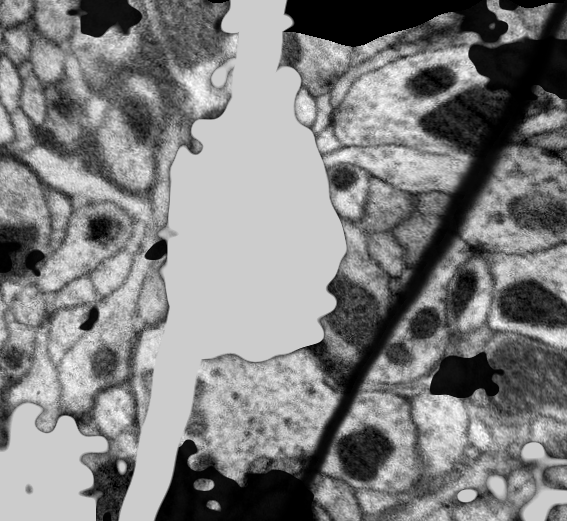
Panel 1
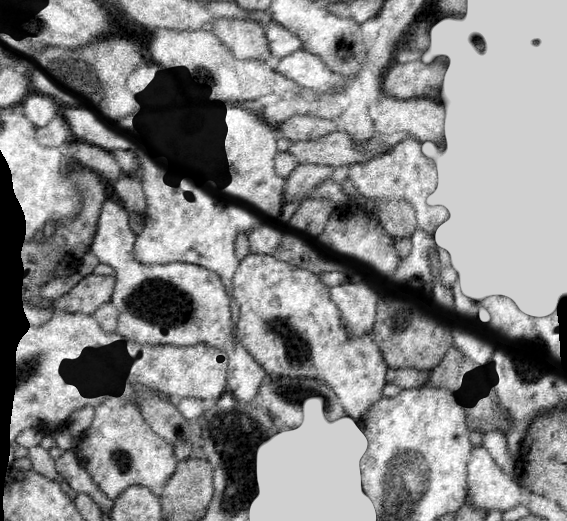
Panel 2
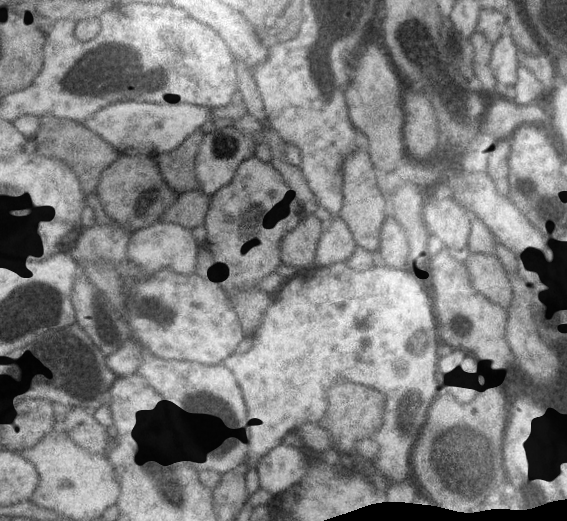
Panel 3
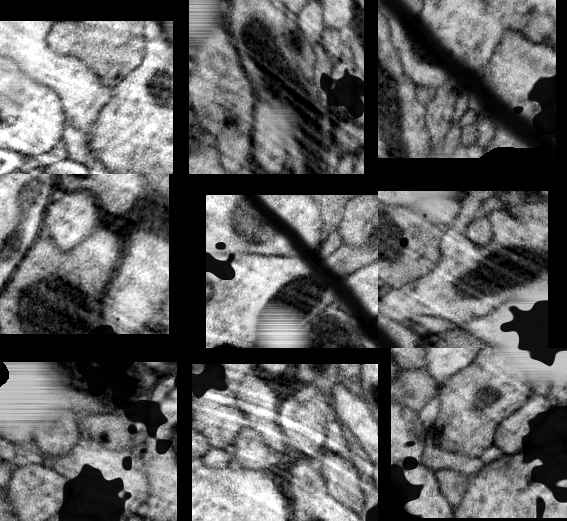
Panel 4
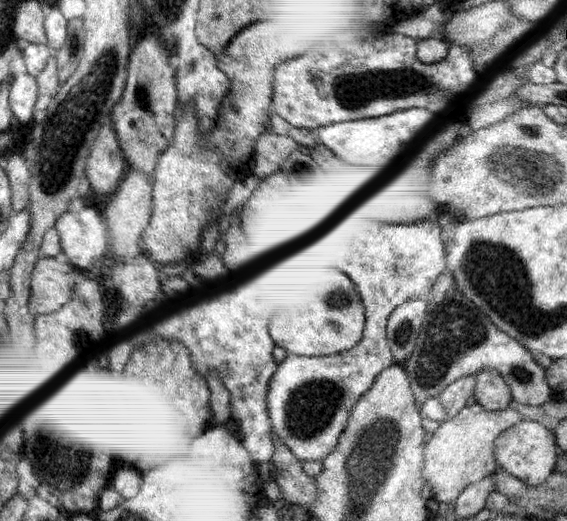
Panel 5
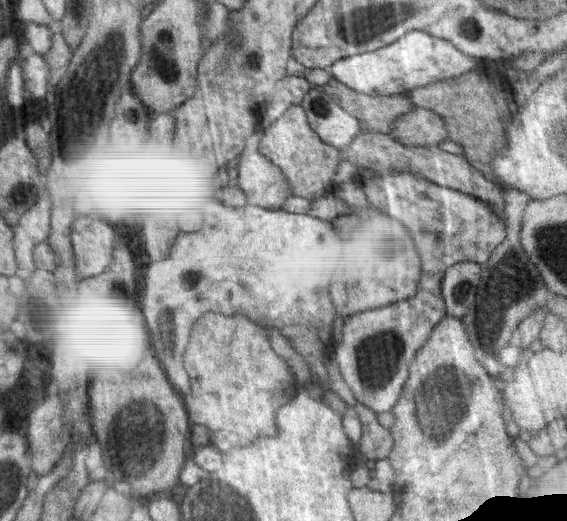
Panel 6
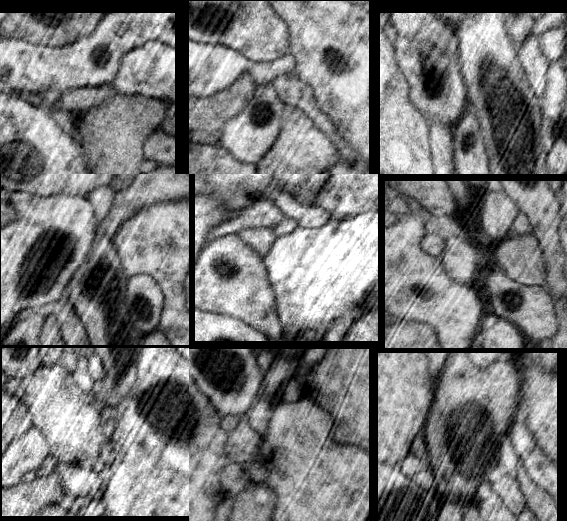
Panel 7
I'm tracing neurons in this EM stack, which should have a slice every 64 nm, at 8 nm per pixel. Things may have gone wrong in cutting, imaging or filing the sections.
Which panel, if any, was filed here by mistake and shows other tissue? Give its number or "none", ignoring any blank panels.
none

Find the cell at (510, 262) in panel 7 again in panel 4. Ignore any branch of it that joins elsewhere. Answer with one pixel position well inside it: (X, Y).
(343, 478)

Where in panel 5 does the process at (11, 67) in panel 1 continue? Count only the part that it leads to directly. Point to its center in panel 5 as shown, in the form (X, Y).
(22, 95)

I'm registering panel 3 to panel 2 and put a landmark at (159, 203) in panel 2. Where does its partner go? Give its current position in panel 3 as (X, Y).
(312, 414)

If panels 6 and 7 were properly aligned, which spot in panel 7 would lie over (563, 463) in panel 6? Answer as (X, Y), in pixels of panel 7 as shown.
(62, 504)

